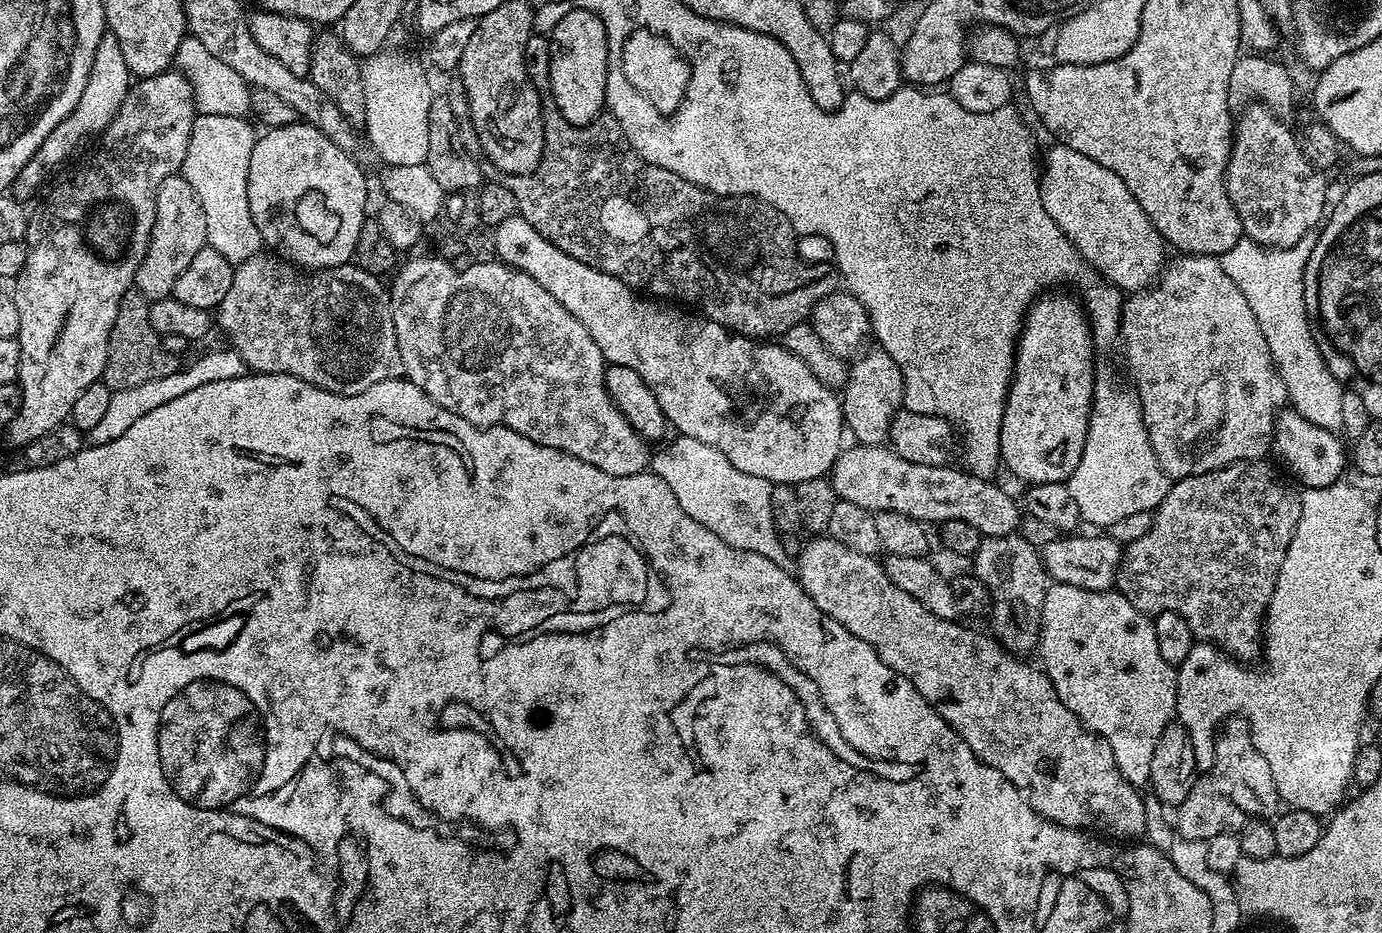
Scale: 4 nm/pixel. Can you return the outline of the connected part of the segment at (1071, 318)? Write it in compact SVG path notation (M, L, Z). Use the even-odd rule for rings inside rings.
M1052 290L1047 294L1041 294L1032 302L1032 307L1028 309L1024 326L1019 340L1016 341L1016 364L1012 368L1012 384L1008 387L1008 397L1004 403L1004 413L1002 414L1002 430L1000 431L1000 458L1003 467L1009 468L1020 480L1025 480L1025 485L1034 484L1062 484L1068 481L1074 474L1074 470L1082 462L1082 450L1086 446L1086 434L1088 433L1088 423L1092 413L1092 396L1096 392L1096 360L1092 357L1094 345L1092 343L1092 325L1088 323L1088 313L1084 311L1083 303L1075 295L1067 296L1067 291Z

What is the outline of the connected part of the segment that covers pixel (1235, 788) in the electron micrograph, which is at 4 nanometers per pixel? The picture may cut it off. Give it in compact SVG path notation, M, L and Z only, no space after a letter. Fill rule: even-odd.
M1229 718L1224 721L1211 749L1210 760L1211 756L1211 783L1222 790L1222 794L1226 794L1226 798L1230 798L1230 802L1234 802L1238 810L1245 812L1249 818L1272 818L1277 815L1282 801L1274 786L1274 774L1270 774L1270 765L1266 758L1258 754L1258 746L1254 746L1252 741L1252 731L1243 718Z

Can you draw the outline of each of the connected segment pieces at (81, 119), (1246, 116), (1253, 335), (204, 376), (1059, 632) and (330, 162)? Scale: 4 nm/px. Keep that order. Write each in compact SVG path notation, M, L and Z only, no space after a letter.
M106 30L102 38L98 38L98 50L94 50L94 62L90 66L90 74L86 78L82 98L78 98L78 106L74 106L74 110L70 110L70 114L62 118L62 122L58 122L54 130L50 130L46 142L42 142L42 146L38 146L30 162L22 166L18 178L12 184L11 191L20 198L34 195L43 186L44 179L63 160L70 159L83 146L87 136L96 138L106 131L112 119L118 114L129 87L130 73L126 66L126 58L122 54L122 46L118 46L118 38L114 38L114 34Z
M1255 102L1239 113L1234 124L1232 154L1228 159L1228 169L1224 172L1224 185L1249 239L1258 241L1264 247L1289 248L1296 245L1307 230L1321 223L1325 215L1324 207L1328 204L1326 188L1329 181L1323 171L1303 157L1295 131L1280 120L1283 119L1277 113Z
M1181 255L1167 265L1160 273L1160 279L1142 292L1129 295L1124 300L1124 311L1120 314L1119 339L1124 340L1124 360L1128 363L1128 372L1132 375L1131 387L1140 398L1140 409L1144 415L1144 425L1150 438L1150 446L1154 450L1160 468L1173 481L1187 476L1197 476L1238 464L1246 460L1264 460L1272 448L1272 431L1276 428L1276 417L1285 407L1288 391L1282 382L1279 370L1272 361L1270 346L1266 346L1266 338L1262 334L1262 326L1258 326L1258 318L1254 318L1254 310L1250 310L1250 302L1238 290L1234 282L1230 282L1230 274L1222 270L1219 259L1215 256Z
M225 346L216 348L213 352L208 352L205 356L197 358L193 364L185 363L179 372L166 374L166 378L154 378L154 382L142 382L142 386L130 386L126 390L115 390L110 398L110 406L106 410L105 416L94 426L94 430L86 433L86 440L89 445L105 444L114 442L114 438L122 438L142 414L150 414L150 410L158 410L165 402L171 402L173 398L178 398L181 394L186 394L186 390L195 390L198 386L206 386L206 382L218 382L219 380L229 380L245 375L246 365L244 359L237 354L235 348Z
M1051 583L1044 593L1043 610L1041 612L1041 632L1040 642L1038 645L1038 653L1042 658L1040 661L1043 671L1045 671L1051 680L1051 684L1055 688L1063 704L1068 710L1079 717L1083 721L1085 727L1091 729L1095 734L1104 738L1110 744L1110 748L1114 751L1116 768L1137 788L1148 784L1151 759L1154 756L1154 747L1156 747L1158 738L1161 737L1162 730L1170 723L1173 723L1176 712L1177 698L1177 678L1176 668L1166 662L1158 649L1158 640L1155 637L1153 619L1145 612L1140 612L1130 603L1118 590L1090 591L1082 590L1081 587L1071 586L1065 583Z
M297 122L290 126L267 129L267 131L257 139L254 150L250 154L250 174L248 175L248 185L246 186L246 194L250 202L250 218L254 218L254 226L258 226L258 234L260 235L261 241L263 241L267 247L269 244L269 246L272 247L269 249L271 249L275 255L279 256L281 260L287 260L289 264L297 265L304 270L336 268L339 264L349 263L349 261L353 259L356 250L358 230L362 230L366 219L364 207L368 204L368 184L364 181L363 170L356 164L359 163L342 150L338 150L338 146L334 146L334 142L330 142L330 138L326 138L326 134L322 134L322 130L318 130L313 124Z

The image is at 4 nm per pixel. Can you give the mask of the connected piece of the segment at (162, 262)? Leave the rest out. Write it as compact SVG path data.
M182 174L166 178L156 191L154 226L148 249L136 271L135 291L142 293L149 302L169 299L174 290L174 282L178 282L182 270L190 266L190 261L198 255L198 250L205 248L207 243L206 210L202 210L202 202L198 202L194 186L190 186Z

